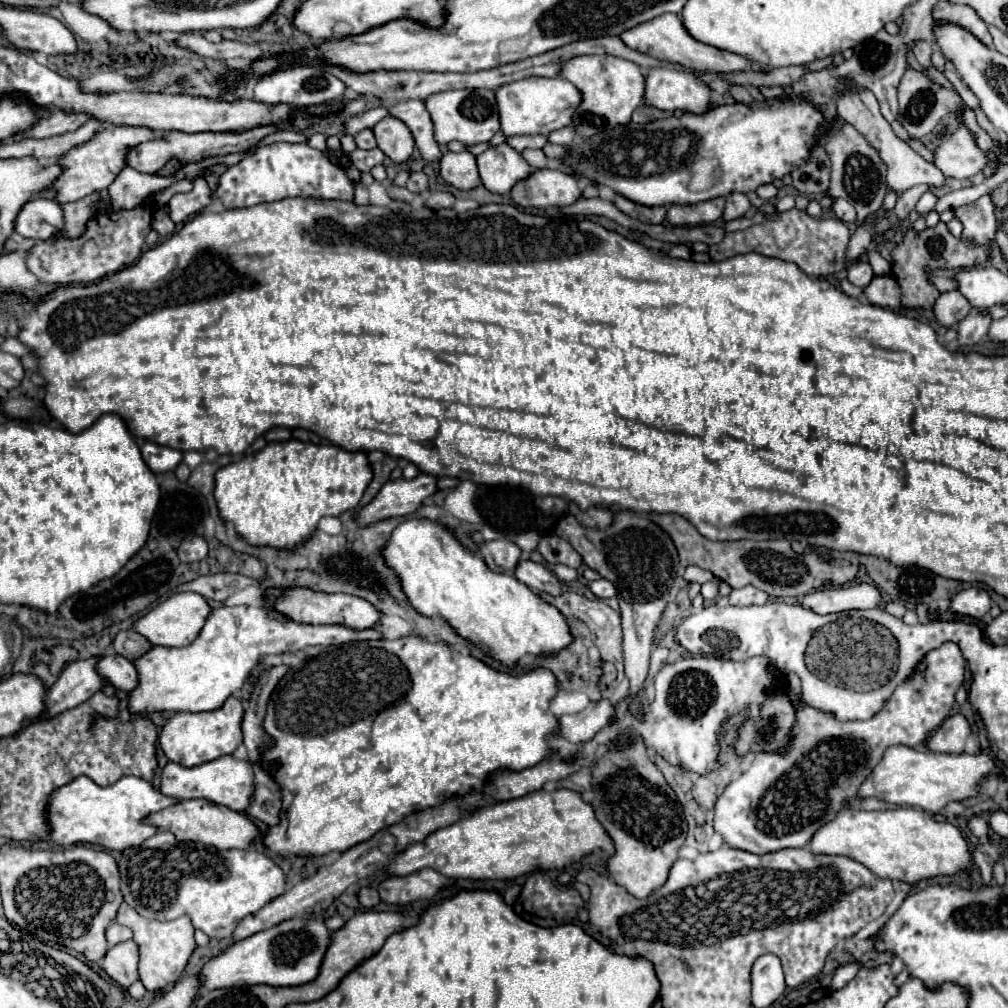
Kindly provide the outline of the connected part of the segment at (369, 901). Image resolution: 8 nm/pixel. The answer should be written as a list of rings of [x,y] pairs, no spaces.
[[[363,888],[363,890],[359,892],[359,900],[361,900],[361,904],[363,904],[365,908],[373,908],[373,906],[377,906],[377,904],[381,902],[377,888],[375,888],[375,890],[373,890],[373,888]]]

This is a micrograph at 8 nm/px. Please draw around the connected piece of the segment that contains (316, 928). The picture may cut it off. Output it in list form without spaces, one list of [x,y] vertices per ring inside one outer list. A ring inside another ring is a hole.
[[[291,918],[269,930],[257,932],[245,940],[231,944],[225,952],[213,956],[199,978],[203,988],[241,988],[253,984],[269,984],[269,986],[297,986],[309,984],[313,976],[317,976],[317,968],[321,968],[321,956],[325,956],[325,948],[329,948],[331,930],[325,926],[321,918]]]

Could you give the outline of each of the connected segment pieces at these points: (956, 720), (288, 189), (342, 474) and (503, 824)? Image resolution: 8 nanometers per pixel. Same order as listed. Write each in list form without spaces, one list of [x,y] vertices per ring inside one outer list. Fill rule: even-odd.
[[[963,714],[949,716],[931,738],[927,738],[927,748],[931,752],[945,752],[945,754],[961,754],[965,748],[965,740],[971,728]]]
[[[269,144],[263,148],[257,148],[253,154],[245,156],[239,164],[229,166],[227,172],[219,180],[219,188],[213,192],[215,198],[223,202],[223,206],[255,206],[261,202],[273,202],[283,200],[287,196],[313,196],[313,198],[325,198],[325,200],[353,200],[353,184],[347,178],[345,170],[341,166],[335,166],[329,162],[329,158],[307,146],[307,144]]]
[[[271,442],[257,454],[245,455],[241,462],[229,464],[215,474],[215,500],[223,522],[231,522],[237,534],[257,548],[285,548],[293,550],[297,544],[309,540],[319,520],[325,516],[339,516],[355,508],[371,482],[371,464],[365,452],[347,452],[339,446],[311,444],[311,442]]]
[[[537,790],[521,798],[487,804],[451,826],[431,832],[423,842],[409,844],[387,864],[387,876],[409,876],[421,868],[433,868],[449,878],[507,880],[533,870],[563,868],[593,850],[613,854],[611,838],[597,822],[593,808],[573,790]]]

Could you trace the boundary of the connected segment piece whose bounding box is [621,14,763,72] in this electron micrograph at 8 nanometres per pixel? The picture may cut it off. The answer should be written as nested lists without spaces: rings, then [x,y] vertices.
[[[677,14],[657,16],[657,20],[649,20],[645,24],[639,24],[637,28],[631,28],[631,30],[623,32],[621,40],[629,48],[633,48],[633,50],[637,50],[641,54],[653,56],[653,58],[663,60],[663,62],[681,64],[681,66],[693,68],[697,72],[741,72],[741,70],[749,70],[749,68],[753,68],[753,72],[763,72],[763,68],[757,62],[749,60],[749,58],[743,58],[743,56],[727,52],[727,50],[713,48],[709,44],[697,42],[695,38],[691,38],[689,32],[685,30],[685,26],[681,24],[681,18]]]

